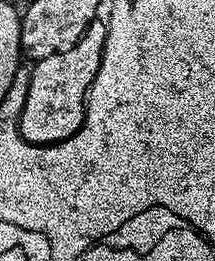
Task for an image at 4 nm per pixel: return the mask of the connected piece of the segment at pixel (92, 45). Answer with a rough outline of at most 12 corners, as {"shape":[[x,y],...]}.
{"shape":[[89,16],[70,50],[33,65],[17,124],[56,144],[84,124],[107,23]]}

